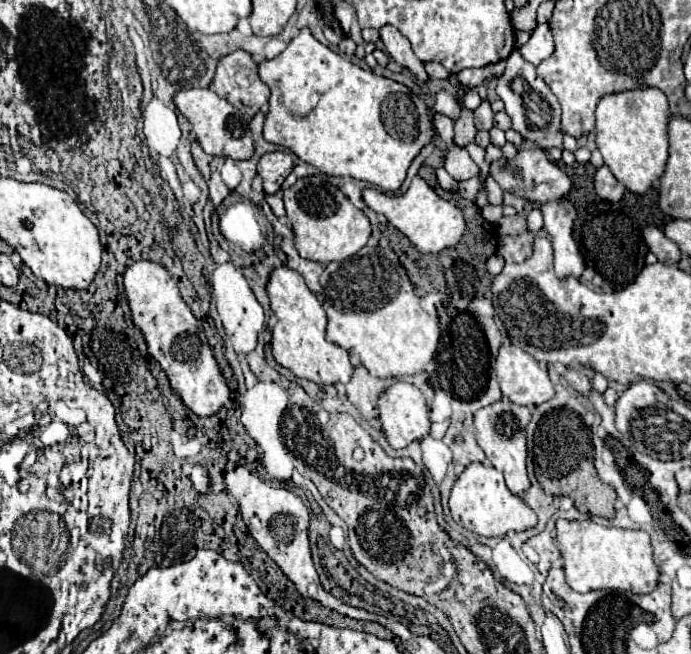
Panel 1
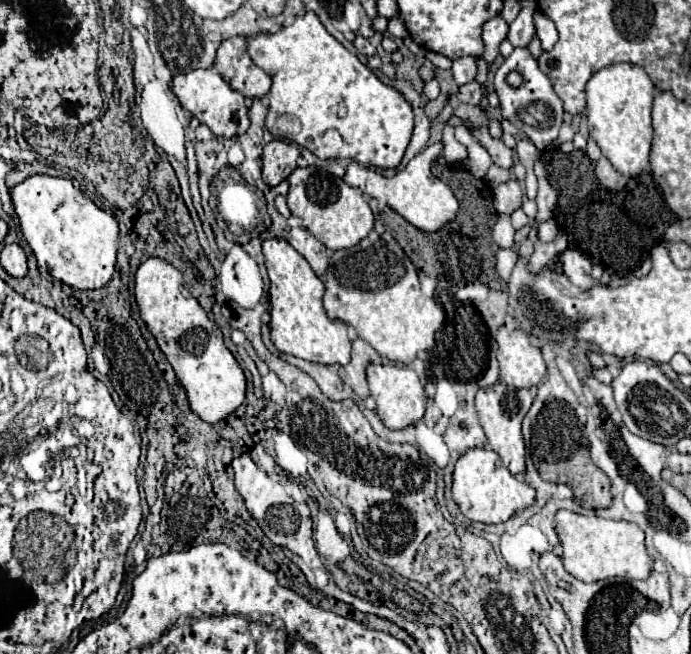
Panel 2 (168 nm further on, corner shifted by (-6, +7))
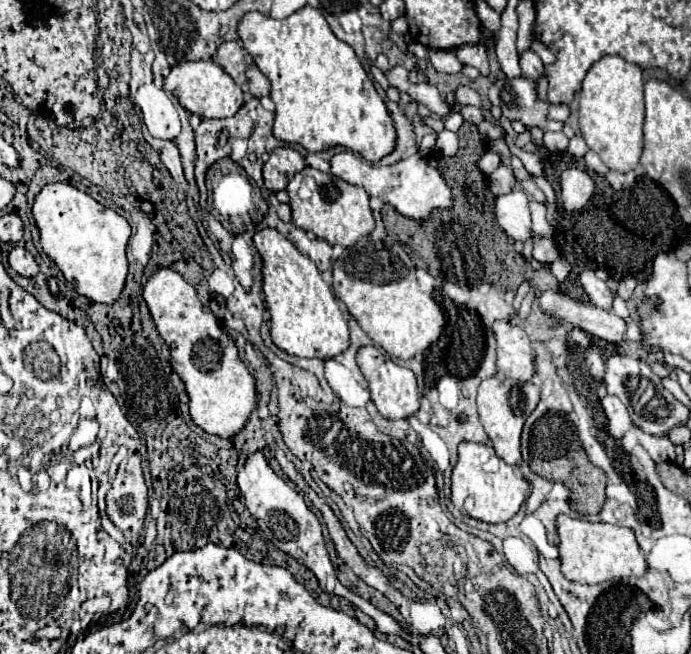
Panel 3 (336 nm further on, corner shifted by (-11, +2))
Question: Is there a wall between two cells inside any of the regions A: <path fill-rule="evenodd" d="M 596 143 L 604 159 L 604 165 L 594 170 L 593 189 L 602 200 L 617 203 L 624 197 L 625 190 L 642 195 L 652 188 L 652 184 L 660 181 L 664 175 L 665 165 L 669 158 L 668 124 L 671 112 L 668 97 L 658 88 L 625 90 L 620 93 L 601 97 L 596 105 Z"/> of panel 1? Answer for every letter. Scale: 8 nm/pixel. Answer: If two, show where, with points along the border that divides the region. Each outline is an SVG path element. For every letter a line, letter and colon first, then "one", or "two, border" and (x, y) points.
A: two, border (604, 165), (615, 177), (627, 189)

